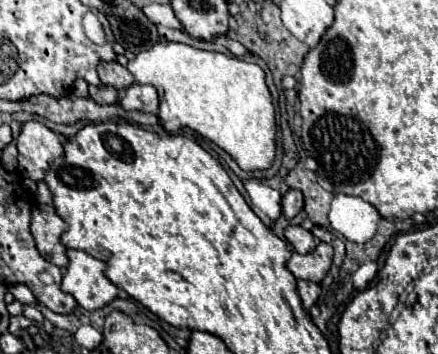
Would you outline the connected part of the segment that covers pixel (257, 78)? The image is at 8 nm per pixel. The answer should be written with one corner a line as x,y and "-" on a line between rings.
159,41
155,43
151,49
147,51
141,51
135,55
133,61
127,63
127,69
133,73
135,77
135,83
139,85
153,85
159,93
159,119
161,121
169,121
169,119
179,119
183,127
189,127
193,131
197,131
201,137
207,137
211,139
215,145
219,145
221,149
225,149
233,159
235,163
243,169
243,171
263,171
263,169
269,169
275,161
275,155
277,155
277,127
275,127
275,107
273,107
273,97
267,89
267,83
265,83
265,71
257,65
257,63
247,63
243,59
237,59
237,57
227,57
223,53
215,53
215,51
201,51
201,49
195,49
191,45
183,45
183,43
169,43
169,41

